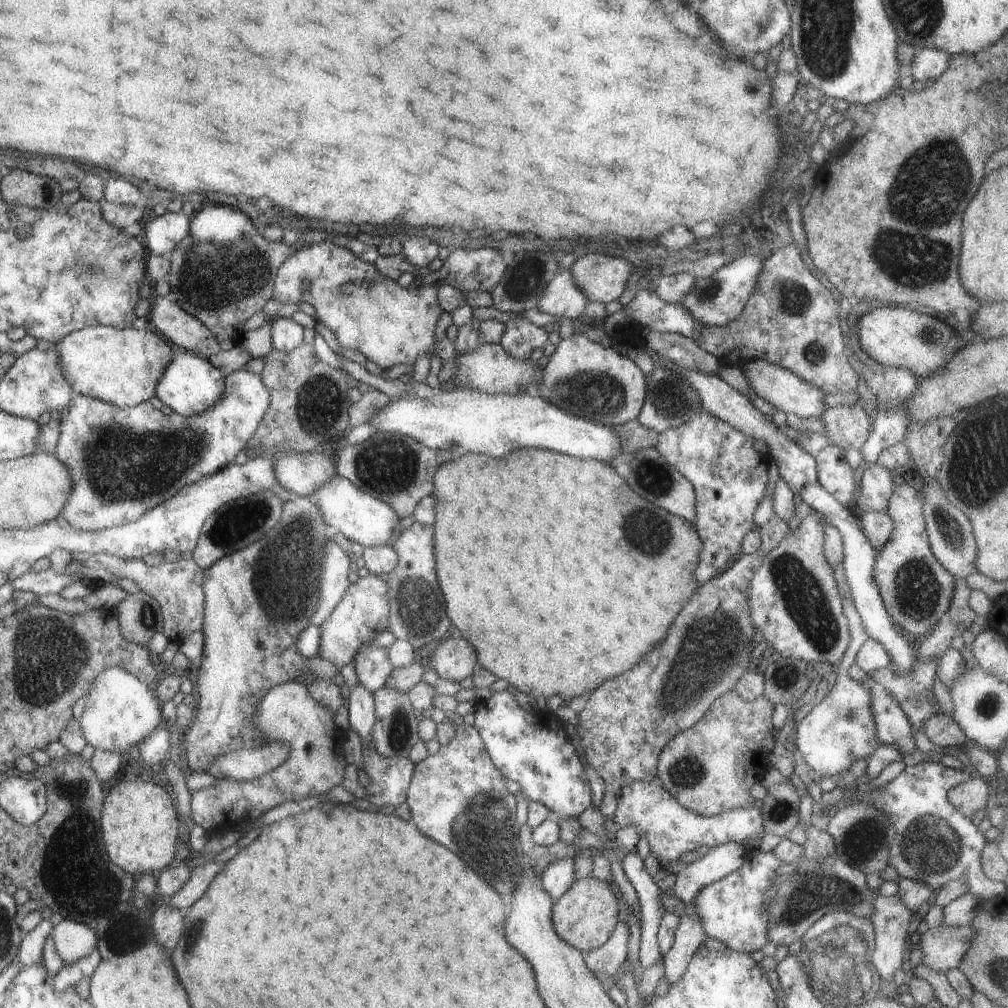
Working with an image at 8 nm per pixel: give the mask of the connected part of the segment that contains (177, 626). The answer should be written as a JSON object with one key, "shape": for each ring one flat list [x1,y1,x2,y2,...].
{"shape":[[75,552,71,556,88,569,102,568,117,578,131,580,139,588,140,592,153,598,160,608,163,636,172,648,181,644,181,640,185,636,201,631,203,624,202,569,192,559,183,560,183,558,180,558,174,562,163,560,159,565,151,567,144,564,141,559,135,559,133,557,127,559,103,553,79,554,79,552]]}

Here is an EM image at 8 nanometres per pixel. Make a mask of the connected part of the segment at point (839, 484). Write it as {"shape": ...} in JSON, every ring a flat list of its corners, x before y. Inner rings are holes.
{"shape":[[829,444,814,453,813,457,819,486,840,504,850,506,854,503,853,469,847,464,840,448]]}

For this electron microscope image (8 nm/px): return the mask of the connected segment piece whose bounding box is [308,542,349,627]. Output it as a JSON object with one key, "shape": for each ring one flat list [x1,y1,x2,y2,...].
{"shape":[[335,542,323,544,323,558,321,558,321,570,319,570,319,602,313,608,313,614,309,616,308,625,317,627,333,610,333,606,341,600,341,596,348,588,347,566,349,560,343,554,343,550]]}

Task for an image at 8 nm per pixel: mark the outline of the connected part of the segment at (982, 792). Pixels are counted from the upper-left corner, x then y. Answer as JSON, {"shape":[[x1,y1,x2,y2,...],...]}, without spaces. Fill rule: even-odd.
{"shape":[[971,771,970,778,955,784,947,792,946,800,961,814,977,819,987,810,989,805,987,803,989,788,987,788,986,781,986,778]]}

